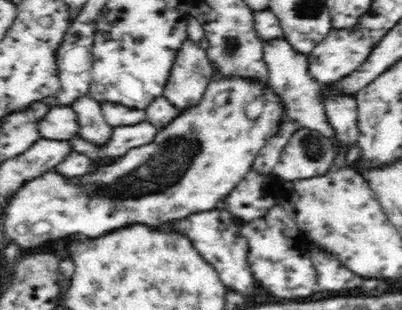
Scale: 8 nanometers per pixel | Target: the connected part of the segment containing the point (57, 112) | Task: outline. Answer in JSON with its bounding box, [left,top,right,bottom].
[37,105,78,140]

